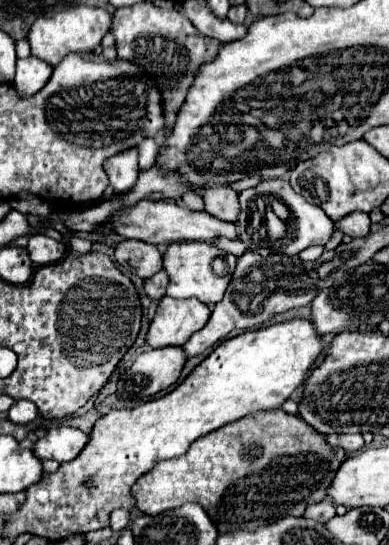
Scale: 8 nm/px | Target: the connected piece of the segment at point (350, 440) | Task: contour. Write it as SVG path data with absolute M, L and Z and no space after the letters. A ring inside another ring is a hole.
M360 433L356 435L328 435L326 437L332 447L342 447L344 451L358 451L364 447L364 439Z

